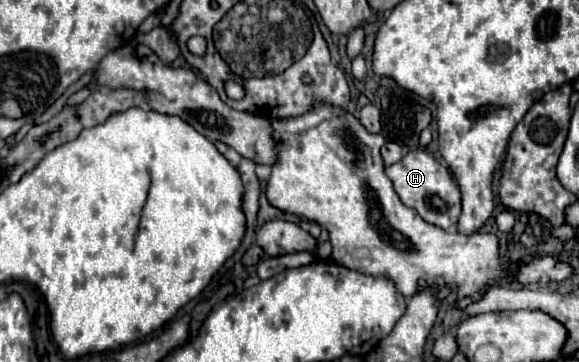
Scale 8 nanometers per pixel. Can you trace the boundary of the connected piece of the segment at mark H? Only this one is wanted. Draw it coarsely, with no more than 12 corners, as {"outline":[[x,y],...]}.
{"outline":[[409,151],[387,167],[395,193],[445,231],[461,193],[445,165]]}

